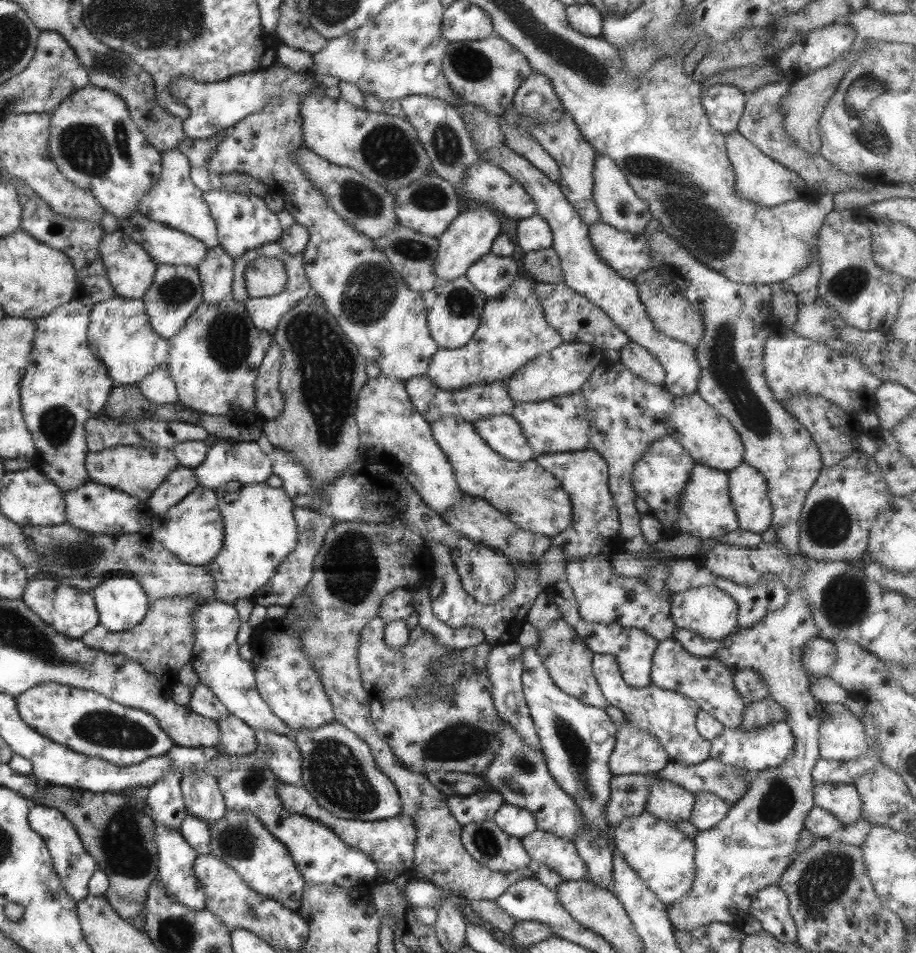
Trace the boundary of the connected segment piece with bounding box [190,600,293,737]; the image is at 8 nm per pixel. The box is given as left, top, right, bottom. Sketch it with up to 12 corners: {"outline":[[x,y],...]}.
{"outline":[[210,600],[191,616],[192,672],[250,728],[292,736],[238,654],[240,616]]}

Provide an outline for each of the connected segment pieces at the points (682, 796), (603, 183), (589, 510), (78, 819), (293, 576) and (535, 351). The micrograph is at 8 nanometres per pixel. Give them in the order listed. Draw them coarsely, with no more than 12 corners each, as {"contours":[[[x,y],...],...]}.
{"contours":[[[652,780],[645,814],[671,825],[690,820],[694,794]],[[597,153],[594,202],[601,222],[644,234],[648,205],[609,156]],[[594,450],[535,455],[568,493],[551,538],[567,561],[611,556],[621,527]],[[50,785],[34,805],[75,827],[105,898],[144,929],[158,876],[153,819],[126,791]],[[295,507],[296,548],[254,604],[285,609],[312,580],[316,553],[334,522]],[[535,281],[486,302],[472,340],[426,377],[460,390],[508,380],[563,344]]]}

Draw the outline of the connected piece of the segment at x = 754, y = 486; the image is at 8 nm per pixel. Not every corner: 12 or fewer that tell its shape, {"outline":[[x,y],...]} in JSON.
{"outline":[[743,462],[728,472],[739,528],[771,528],[764,475]]}

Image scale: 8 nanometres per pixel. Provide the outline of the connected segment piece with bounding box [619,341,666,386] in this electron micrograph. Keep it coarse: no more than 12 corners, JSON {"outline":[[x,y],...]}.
{"outline":[[630,341],[620,363],[634,376],[665,385],[664,368],[646,348]]}

